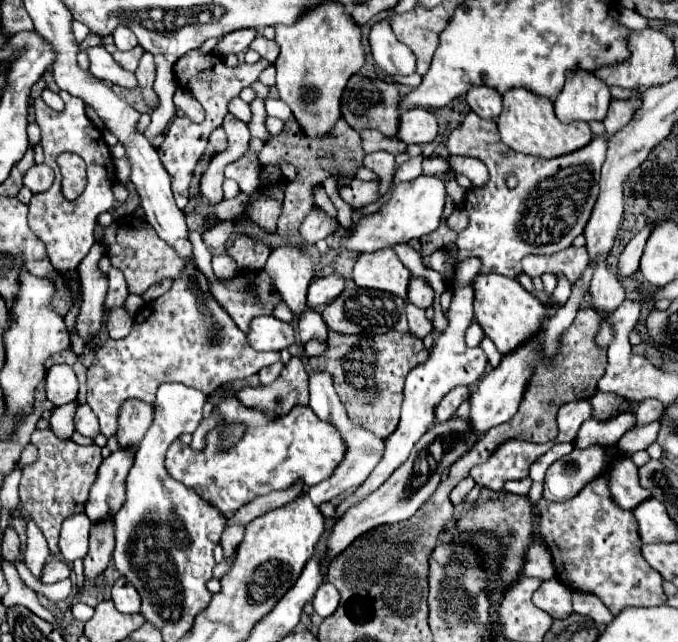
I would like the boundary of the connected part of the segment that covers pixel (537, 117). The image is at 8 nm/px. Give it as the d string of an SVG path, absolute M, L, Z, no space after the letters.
M521 87L507 89L503 93L503 111L497 117L497 125L499 125L501 141L505 145L509 145L511 149L515 149L519 153L547 157L547 159L581 149L593 137L587 123L573 121L573 123L565 125L565 123L557 121L557 115L553 111L553 101L549 101L547 97L539 97L537 93L529 93Z

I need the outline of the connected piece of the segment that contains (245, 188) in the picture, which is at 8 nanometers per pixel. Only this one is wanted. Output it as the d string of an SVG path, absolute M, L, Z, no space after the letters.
M248 150L239 161L225 167L225 177L235 179L241 185L241 191L251 197L259 187L259 169L261 163L257 156Z

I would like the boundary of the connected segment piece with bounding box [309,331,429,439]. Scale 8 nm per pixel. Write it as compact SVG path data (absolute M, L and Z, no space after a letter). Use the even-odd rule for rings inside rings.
M329 331L327 343L329 349L321 357L309 359L309 367L325 369L333 375L337 395L347 409L347 417L355 425L361 425L363 429L371 431L381 439L389 437L399 423L403 383L407 373L429 357L423 339L419 339L409 331L407 333L389 331L383 335L365 335L365 333L343 335ZM347 379L371 379L373 387L355 387Z

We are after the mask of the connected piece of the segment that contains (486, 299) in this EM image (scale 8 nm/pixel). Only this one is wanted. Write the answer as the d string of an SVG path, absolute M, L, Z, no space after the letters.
M479 273L473 279L473 289L475 289L475 319L485 331L485 335L495 343L501 355L519 347L525 341L525 337L533 337L533 333L541 329L541 323L547 317L545 305L533 293L523 289L517 279L497 273L487 275Z

